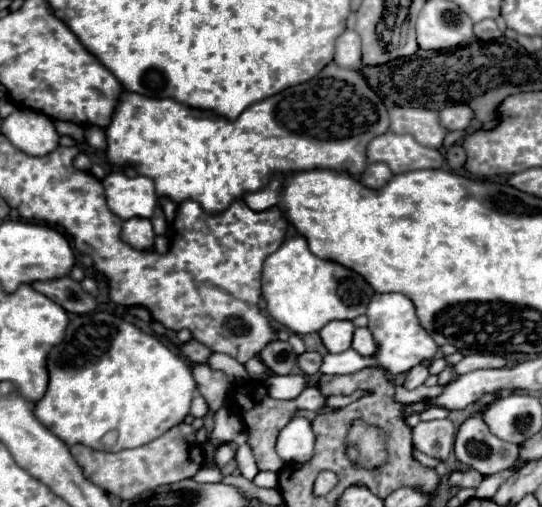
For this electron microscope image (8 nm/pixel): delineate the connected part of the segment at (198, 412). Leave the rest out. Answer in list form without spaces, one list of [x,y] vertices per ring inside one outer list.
[[[196,397],[192,400],[190,414],[195,418],[204,418],[208,413],[208,405],[203,397]]]

